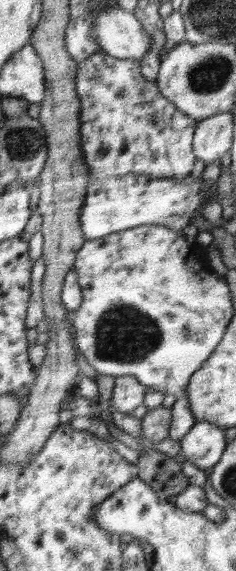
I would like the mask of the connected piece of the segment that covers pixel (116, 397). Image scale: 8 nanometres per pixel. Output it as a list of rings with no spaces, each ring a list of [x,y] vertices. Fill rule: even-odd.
[[[133,375],[121,376],[116,378],[110,403],[119,413],[130,414],[144,402],[145,394],[149,391],[151,389],[138,383],[137,378]]]

